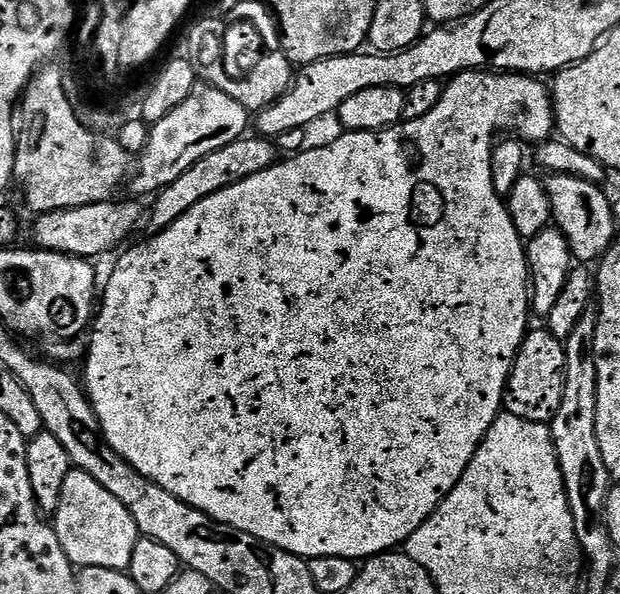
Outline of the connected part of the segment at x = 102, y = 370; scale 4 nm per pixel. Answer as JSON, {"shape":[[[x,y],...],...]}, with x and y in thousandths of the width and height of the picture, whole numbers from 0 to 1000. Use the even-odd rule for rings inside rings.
{"shape":[[[752,116],[747,123],[734,125],[716,141],[711,167],[705,180],[692,187],[692,194],[679,194],[679,200],[650,204],[632,210],[629,217],[611,217],[606,224],[548,222],[548,231],[529,244],[515,244],[510,251],[490,249],[389,308],[376,308],[376,315],[363,315],[363,322],[350,322],[324,335],[324,342],[318,342],[318,348],[305,348],[305,355],[298,355],[292,369],[285,369],[258,392],[248,394],[242,401],[245,406],[215,414],[187,443],[185,455],[173,473],[173,488],[168,493],[165,488],[163,512],[150,540],[153,562],[147,567],[147,581],[144,574],[137,588],[137,616],[140,614],[137,660],[147,673],[150,692],[163,712],[166,737],[176,746],[176,753],[182,753],[182,759],[200,769],[234,806],[253,813],[253,820],[266,820],[273,833],[285,833],[285,840],[305,847],[315,857],[323,857],[345,877],[355,877],[382,894],[395,894],[440,921],[453,921],[453,928],[466,928],[481,938],[500,941],[544,934],[577,946],[579,938],[597,941],[611,936],[613,931],[637,928],[655,919],[660,901],[666,901],[666,894],[673,894],[673,887],[679,887],[679,880],[685,880],[685,874],[692,874],[692,867],[705,860],[718,833],[724,833],[724,827],[737,820],[744,800],[750,800],[750,786],[756,786],[756,773],[763,773],[789,719],[795,719],[795,712],[805,702],[815,682],[815,657],[824,620],[834,604],[834,591],[853,559],[850,534],[853,535],[856,527],[856,460],[850,455],[850,416],[834,382],[827,382],[827,369],[813,333],[805,332],[795,315],[792,253],[805,210],[894,212],[895,185],[889,173],[889,153],[881,141],[876,145],[869,136],[874,135],[863,126]]]}

